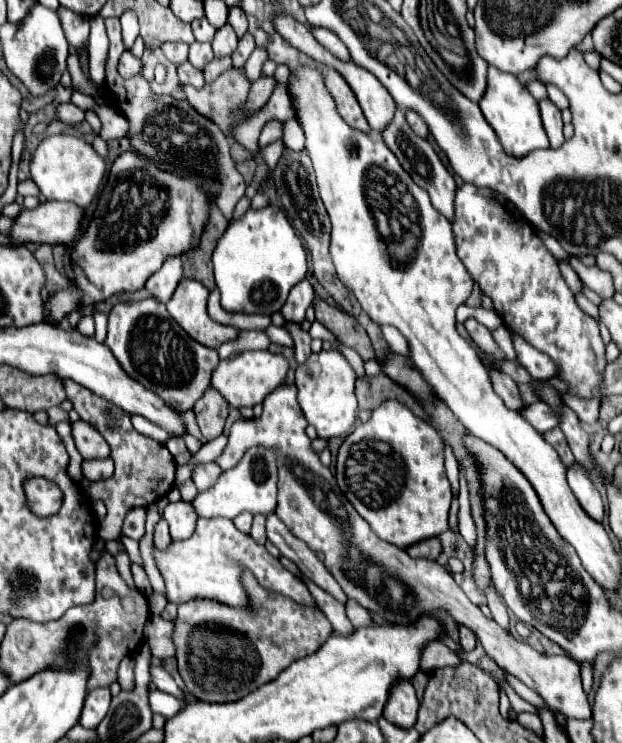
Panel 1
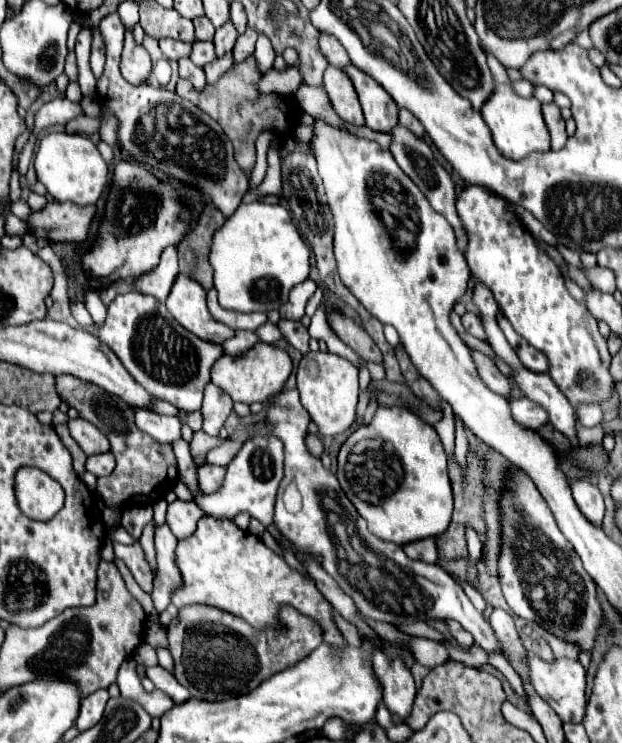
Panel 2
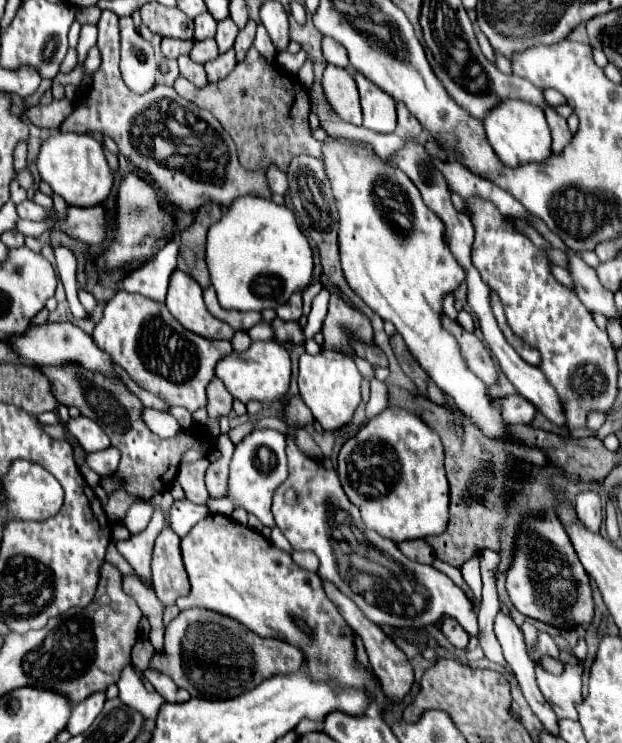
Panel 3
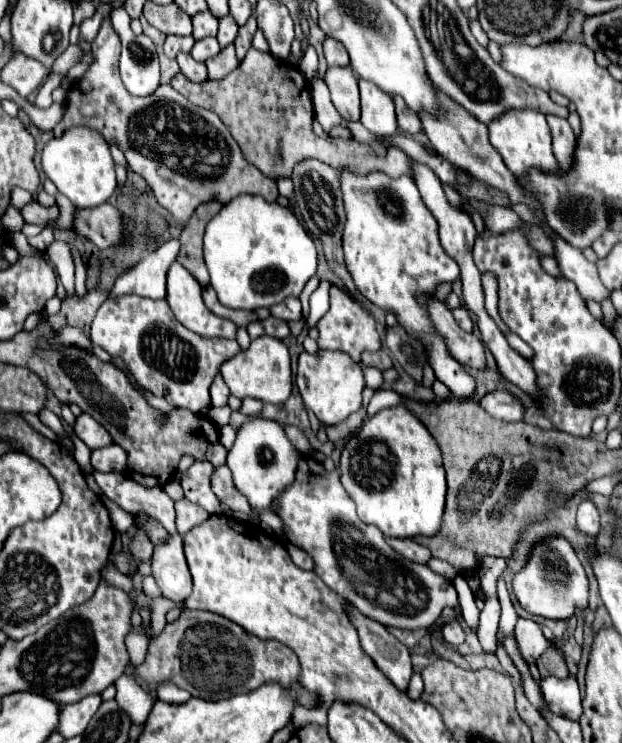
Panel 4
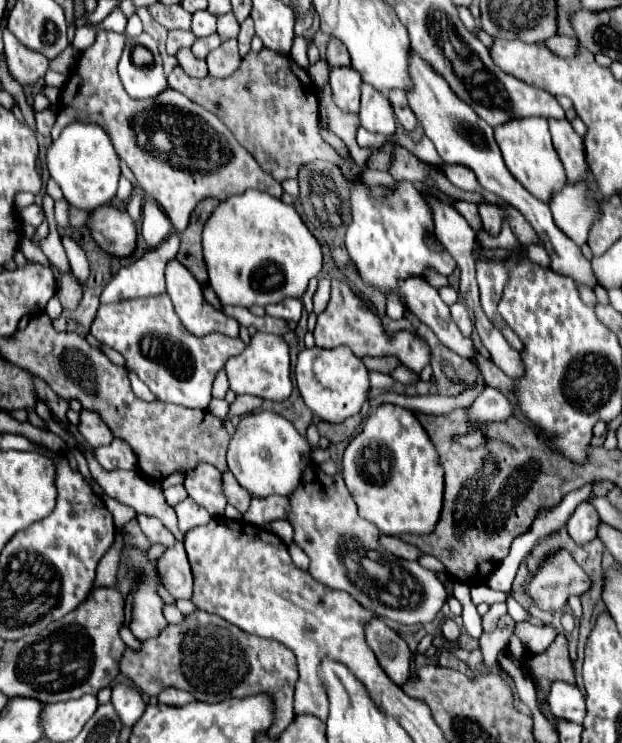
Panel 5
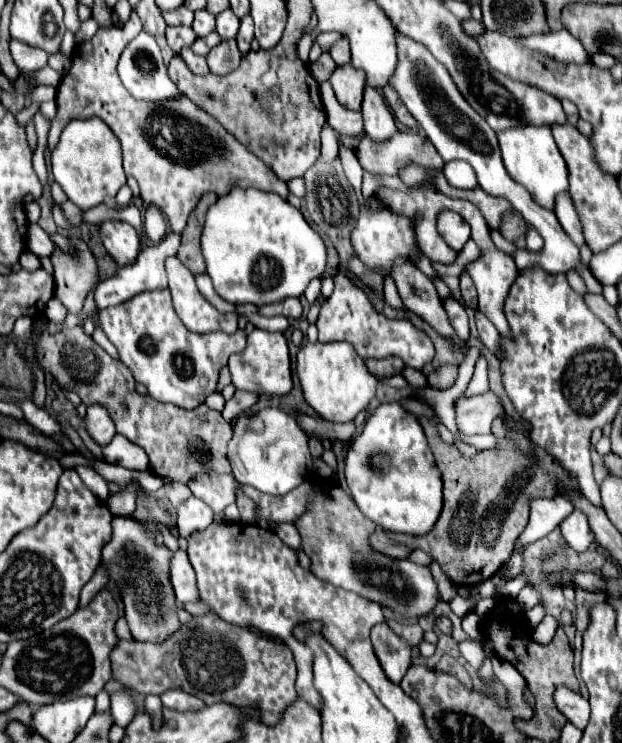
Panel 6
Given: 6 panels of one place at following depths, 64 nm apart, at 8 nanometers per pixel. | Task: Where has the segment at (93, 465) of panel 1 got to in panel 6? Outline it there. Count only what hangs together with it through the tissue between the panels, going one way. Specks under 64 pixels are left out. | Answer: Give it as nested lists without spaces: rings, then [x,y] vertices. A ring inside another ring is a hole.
[[[116,434],[110,444],[104,446],[104,456],[112,464],[120,464],[124,468],[146,470],[148,468],[148,454],[138,444],[132,444],[128,438]]]

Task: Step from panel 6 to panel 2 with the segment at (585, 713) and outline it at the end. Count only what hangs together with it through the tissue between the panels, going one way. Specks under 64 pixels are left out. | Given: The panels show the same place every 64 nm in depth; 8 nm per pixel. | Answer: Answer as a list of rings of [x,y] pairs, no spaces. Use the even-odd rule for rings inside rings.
[[[528,652],[528,662],[530,662],[530,680],[536,692],[554,708],[560,720],[562,722],[582,722],[584,706],[586,706],[584,666],[578,660],[568,660],[568,658],[556,658],[554,662],[544,662],[536,654],[530,654],[530,652]]]

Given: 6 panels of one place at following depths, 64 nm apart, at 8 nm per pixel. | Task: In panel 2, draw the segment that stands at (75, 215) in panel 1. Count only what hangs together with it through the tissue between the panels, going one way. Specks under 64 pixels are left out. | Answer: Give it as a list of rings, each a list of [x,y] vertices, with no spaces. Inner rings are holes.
[[[48,202],[42,210],[34,212],[28,222],[34,228],[34,234],[40,238],[48,238],[54,242],[86,242],[88,240],[88,232],[90,232],[90,224],[94,220],[96,214],[96,206],[76,206],[70,202]]]

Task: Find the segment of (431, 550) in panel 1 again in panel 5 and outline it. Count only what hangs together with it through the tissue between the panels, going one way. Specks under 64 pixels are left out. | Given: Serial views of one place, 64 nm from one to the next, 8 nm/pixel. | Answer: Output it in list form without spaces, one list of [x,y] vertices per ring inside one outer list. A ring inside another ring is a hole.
[[[380,534],[380,544],[384,546],[384,550],[388,550],[394,556],[404,558],[404,560],[418,560],[418,556],[420,556],[420,550],[416,546],[406,544],[400,538],[396,538],[396,536],[384,536],[384,534]]]

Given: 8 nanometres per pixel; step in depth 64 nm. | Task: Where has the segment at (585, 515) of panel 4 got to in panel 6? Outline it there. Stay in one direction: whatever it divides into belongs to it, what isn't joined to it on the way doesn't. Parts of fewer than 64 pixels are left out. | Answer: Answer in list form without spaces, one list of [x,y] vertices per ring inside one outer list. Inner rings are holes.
[[[574,510],[568,518],[564,518],[562,524],[560,524],[560,530],[562,530],[562,536],[564,536],[566,544],[578,554],[586,552],[588,546],[594,542],[588,520],[580,510]]]

